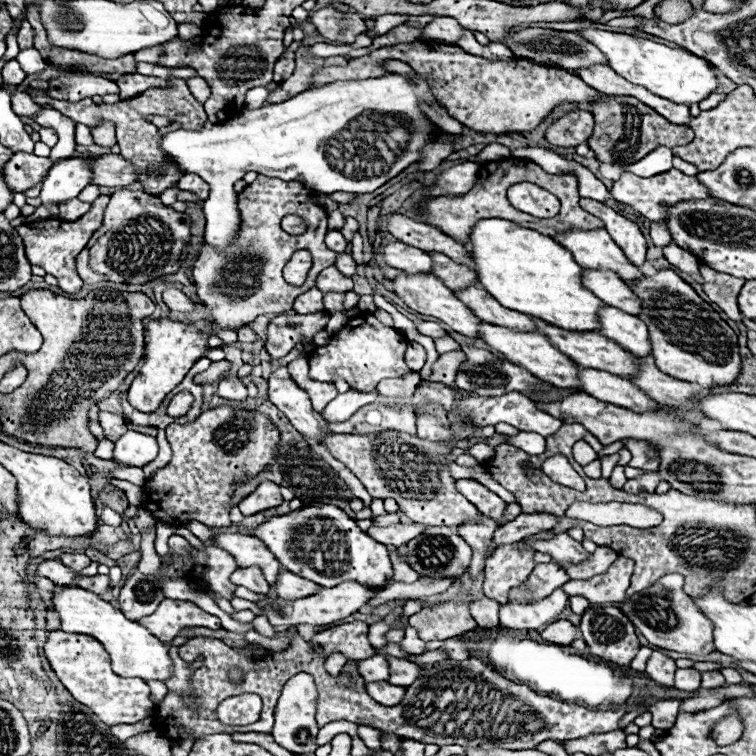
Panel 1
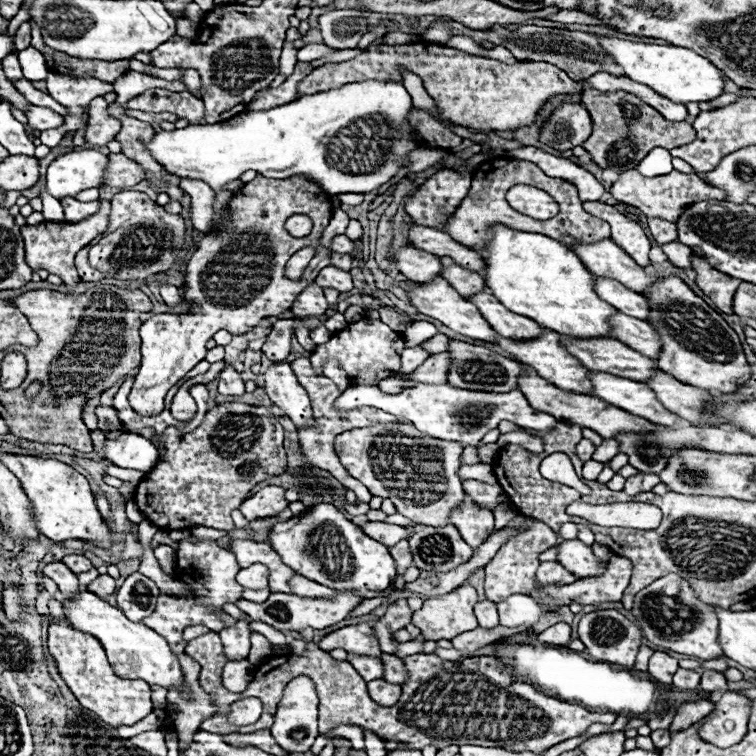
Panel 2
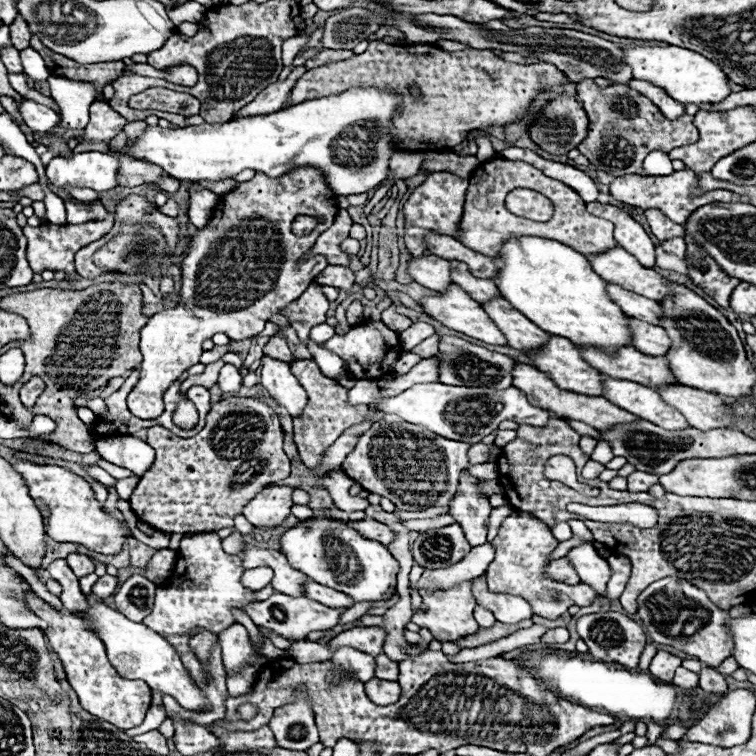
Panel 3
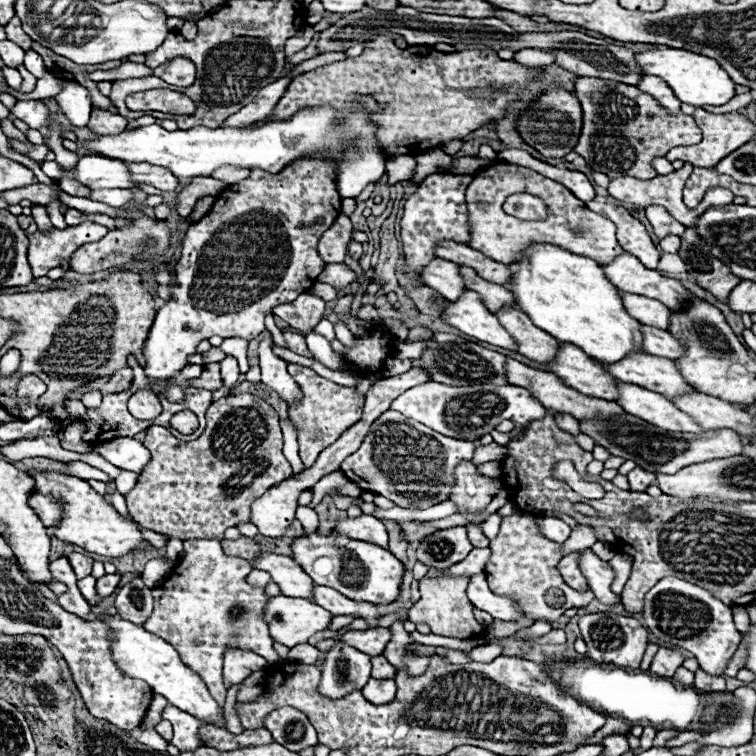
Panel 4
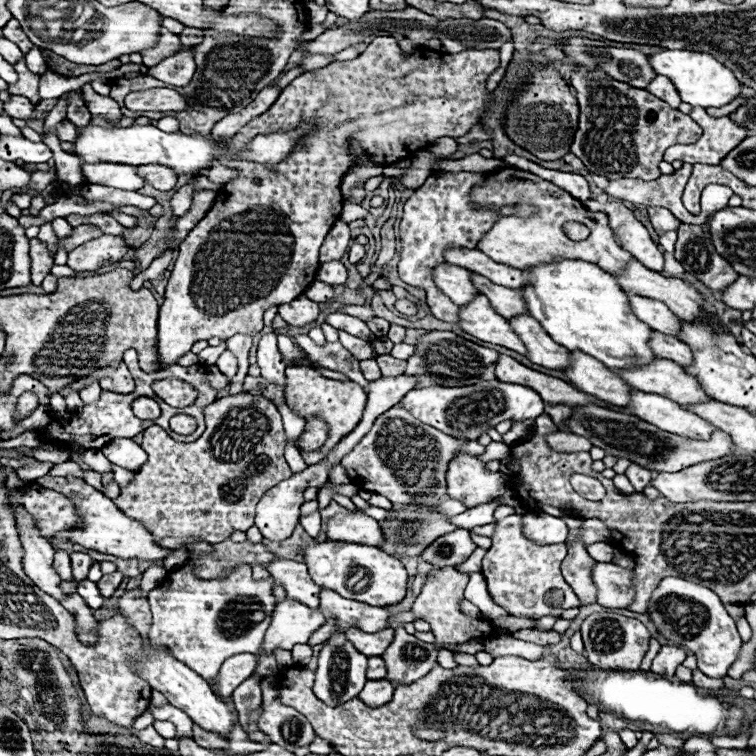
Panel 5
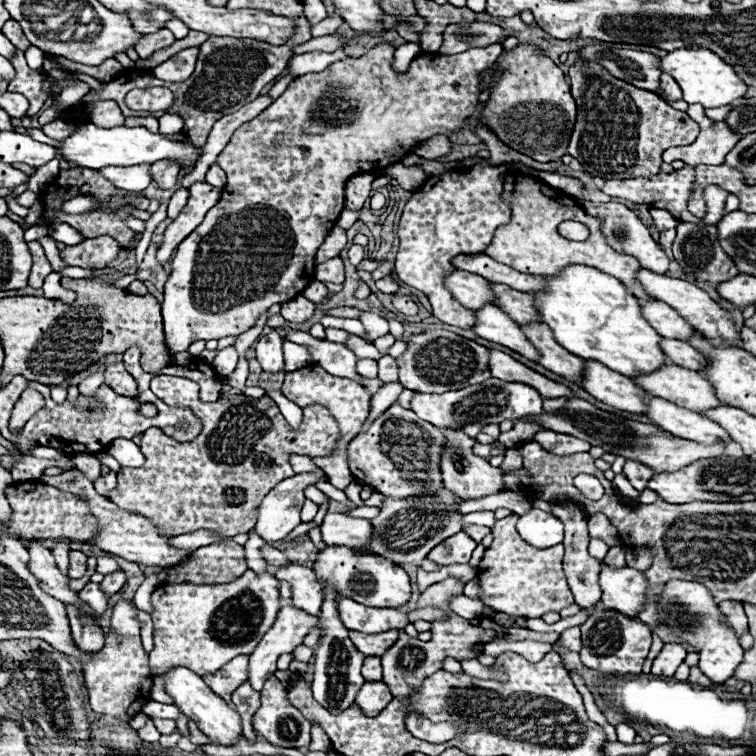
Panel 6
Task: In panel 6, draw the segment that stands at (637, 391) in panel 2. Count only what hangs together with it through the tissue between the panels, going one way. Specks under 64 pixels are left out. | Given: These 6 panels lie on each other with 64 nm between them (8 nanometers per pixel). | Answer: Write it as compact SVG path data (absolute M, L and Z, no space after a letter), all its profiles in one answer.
M658 396L650 398L650 402L646 404L644 416L648 416L662 430L666 430L678 438L696 440L702 444L714 444L718 440L722 440L724 444L732 442L728 432L724 428L720 428L718 424L714 424L712 420L708 420L706 416L680 408Z

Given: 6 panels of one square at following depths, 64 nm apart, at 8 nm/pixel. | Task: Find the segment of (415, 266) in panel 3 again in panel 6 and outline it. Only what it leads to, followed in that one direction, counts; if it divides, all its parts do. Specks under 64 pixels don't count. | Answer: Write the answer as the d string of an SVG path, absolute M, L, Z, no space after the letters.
M452 270L444 276L444 286L450 290L454 300L470 310L482 308L482 304L494 304L494 294L490 292L488 282L466 270Z

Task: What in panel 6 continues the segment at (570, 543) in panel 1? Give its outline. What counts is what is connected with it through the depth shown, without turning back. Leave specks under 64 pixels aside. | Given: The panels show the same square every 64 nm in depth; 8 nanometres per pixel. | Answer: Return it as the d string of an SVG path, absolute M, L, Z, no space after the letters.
M602 564L598 576L602 598L600 604L608 610L618 610L628 616L638 616L644 604L646 580L640 570L634 568L610 568Z

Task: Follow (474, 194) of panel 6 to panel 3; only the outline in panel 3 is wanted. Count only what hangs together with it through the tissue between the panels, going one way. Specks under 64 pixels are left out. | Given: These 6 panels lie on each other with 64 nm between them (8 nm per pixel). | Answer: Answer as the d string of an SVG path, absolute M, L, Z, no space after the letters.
M432 172L424 184L420 184L414 194L404 204L404 216L406 216L406 248L412 256L426 254L426 246L422 244L422 236L426 230L442 232L448 236L456 236L458 220L462 218L462 206L464 206L464 194L468 190L468 180L458 178L450 172Z

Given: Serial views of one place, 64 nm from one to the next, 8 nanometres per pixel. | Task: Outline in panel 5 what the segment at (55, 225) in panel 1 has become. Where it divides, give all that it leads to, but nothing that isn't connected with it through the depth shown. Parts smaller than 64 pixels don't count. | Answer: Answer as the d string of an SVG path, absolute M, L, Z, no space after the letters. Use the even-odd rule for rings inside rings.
M82 224L82 226L72 228L72 234L70 234L68 238L60 238L58 244L60 244L60 248L64 248L66 252L70 252L70 250L74 250L76 246L80 246L80 244L84 244L84 242L90 242L90 240L94 240L94 238L98 238L98 236L102 236L102 232L100 232L96 226ZM32 238L30 240L30 260L32 260L32 284L40 286L44 276L48 276L50 268L54 266L54 254L48 250L48 246L42 240Z

